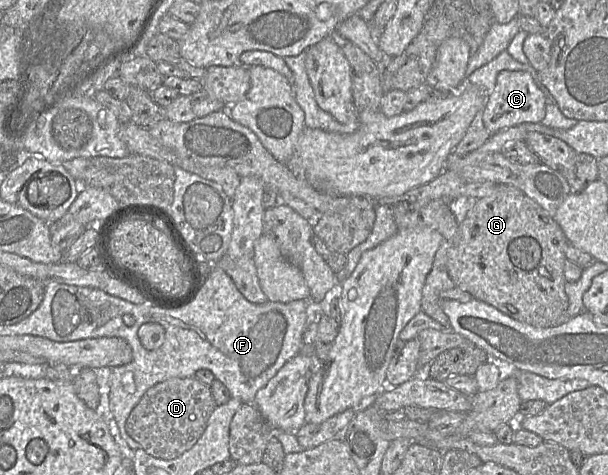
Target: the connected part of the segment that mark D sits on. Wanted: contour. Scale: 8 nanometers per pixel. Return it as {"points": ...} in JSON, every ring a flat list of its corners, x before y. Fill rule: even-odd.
{"points":[[195,377,171,378,155,384,145,392,128,416,125,430,153,457,176,459,202,436,216,406,210,386]]}

